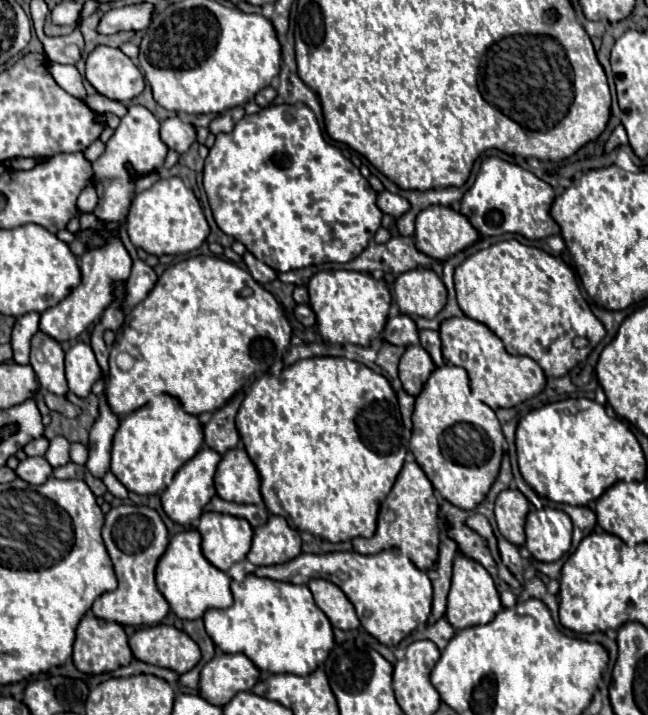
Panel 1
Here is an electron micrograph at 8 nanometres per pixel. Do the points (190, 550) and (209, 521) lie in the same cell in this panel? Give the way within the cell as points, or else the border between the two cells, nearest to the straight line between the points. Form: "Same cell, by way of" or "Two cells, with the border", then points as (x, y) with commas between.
Two cells, with the border (194, 526), (200, 533), (202, 554), (204, 554), (206, 560), (216, 566), (216, 568), (227, 572)

